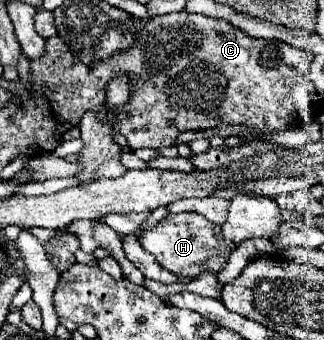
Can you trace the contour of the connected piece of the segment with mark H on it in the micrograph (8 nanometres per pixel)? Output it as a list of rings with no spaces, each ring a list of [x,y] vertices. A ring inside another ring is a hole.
[[[182,212],[182,214],[170,214],[166,218],[162,218],[156,228],[146,230],[142,234],[138,234],[138,242],[144,250],[148,250],[156,262],[170,270],[172,274],[178,276],[188,276],[194,278],[198,276],[198,272],[206,270],[206,266],[210,266],[210,270],[220,272],[224,262],[228,260],[228,252],[234,246],[220,246],[218,234],[216,234],[216,226],[210,224],[202,214],[196,212]]]

